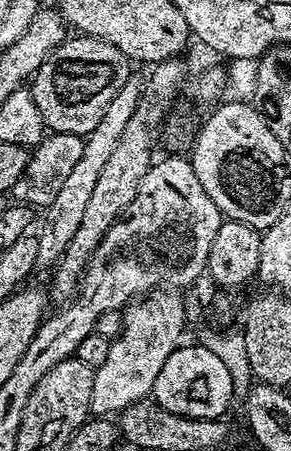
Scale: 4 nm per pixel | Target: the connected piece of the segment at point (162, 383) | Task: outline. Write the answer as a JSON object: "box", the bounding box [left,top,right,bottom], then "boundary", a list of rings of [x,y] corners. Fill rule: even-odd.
{"box":[151,343,235,420],"boundary":[[[186,343],[178,346],[163,362],[163,370],[159,370],[159,378],[155,378],[151,396],[163,410],[171,410],[171,414],[179,414],[187,418],[203,418],[204,420],[220,420],[226,414],[229,403],[235,399],[231,370],[223,366],[219,354],[205,347],[204,343]]]}

